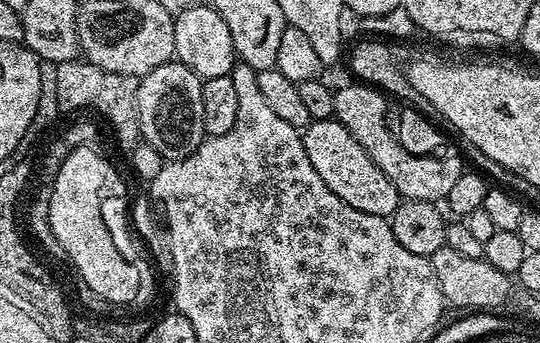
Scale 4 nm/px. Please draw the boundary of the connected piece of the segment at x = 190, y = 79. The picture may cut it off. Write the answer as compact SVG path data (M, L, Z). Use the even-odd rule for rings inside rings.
M172 59L168 64L157 66L157 70L149 70L135 85L135 109L139 115L139 135L153 150L157 150L163 156L164 161L184 160L205 138L203 130L203 115L201 114L201 90L203 81L189 66Z

